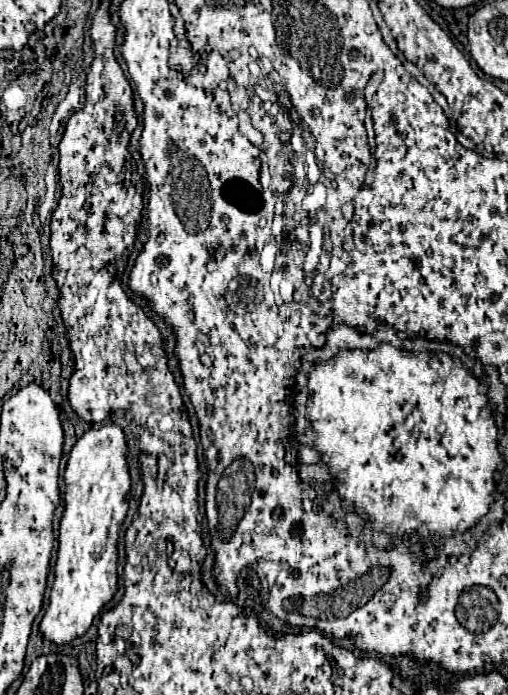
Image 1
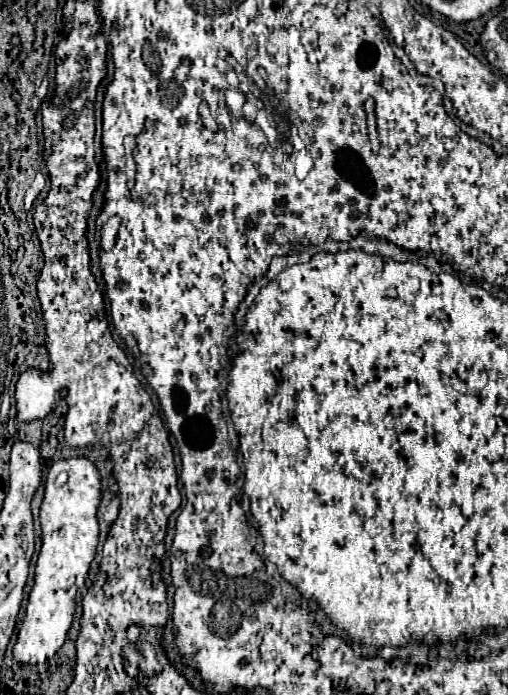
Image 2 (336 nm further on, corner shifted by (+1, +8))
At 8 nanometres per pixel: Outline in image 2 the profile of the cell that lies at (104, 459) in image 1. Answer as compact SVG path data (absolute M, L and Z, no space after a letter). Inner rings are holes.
M87 456L57 460L47 474L45 498L39 520L43 530L43 546L35 568L35 586L29 594L25 620L19 628L13 656L23 664L37 664L51 658L65 642L73 622L75 596L85 586L87 572L97 552L99 524L97 510L101 504L101 476Z

